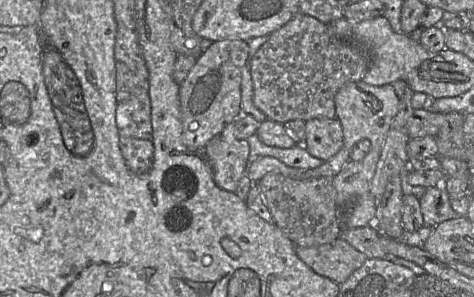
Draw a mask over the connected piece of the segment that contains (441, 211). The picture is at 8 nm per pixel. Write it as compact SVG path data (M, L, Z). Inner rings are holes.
M444 181L441 185L426 189L425 194L420 198L420 208L424 224L432 228L458 216L451 207Z

